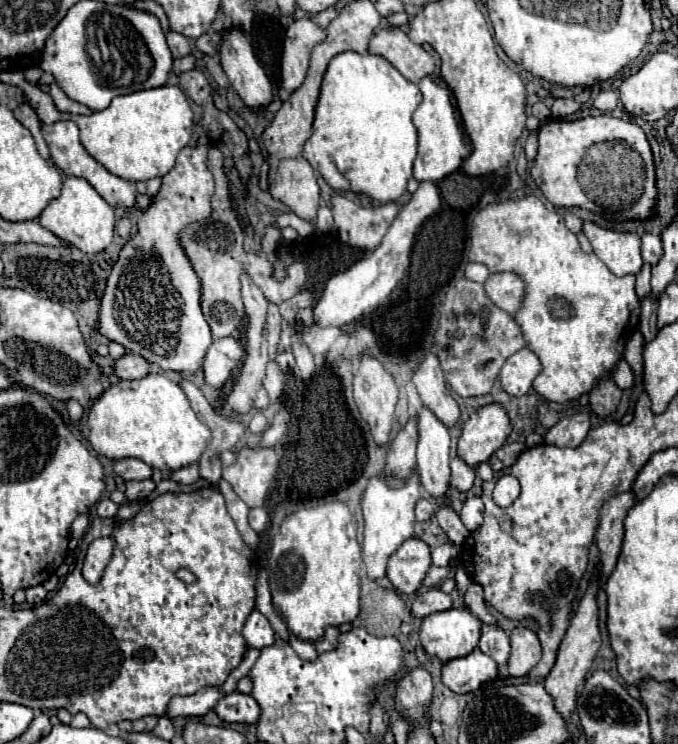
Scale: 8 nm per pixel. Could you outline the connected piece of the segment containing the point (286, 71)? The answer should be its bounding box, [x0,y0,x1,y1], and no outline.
[281,17,325,93]

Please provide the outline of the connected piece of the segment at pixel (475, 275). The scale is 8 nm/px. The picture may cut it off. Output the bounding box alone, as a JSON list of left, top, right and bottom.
[465,263,489,283]

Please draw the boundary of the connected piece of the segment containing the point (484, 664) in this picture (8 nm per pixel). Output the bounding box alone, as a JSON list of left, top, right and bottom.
[443,649,497,693]

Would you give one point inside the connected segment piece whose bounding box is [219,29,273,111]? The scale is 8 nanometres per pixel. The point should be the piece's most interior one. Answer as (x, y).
(246, 76)

